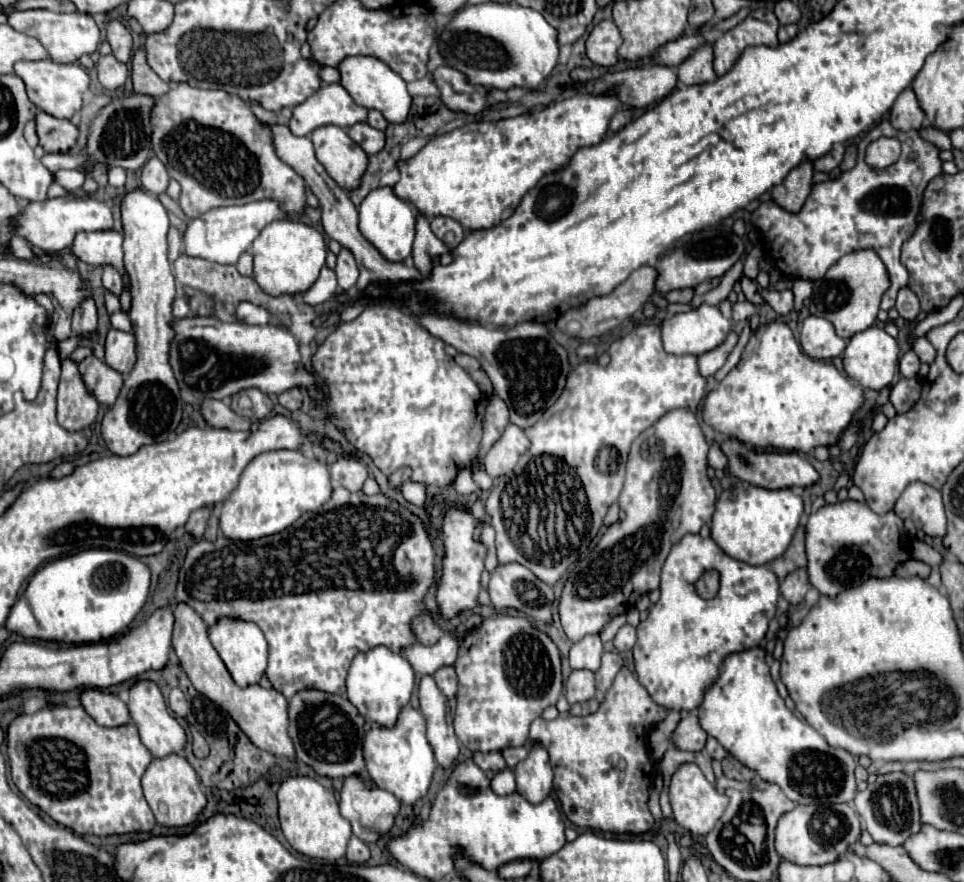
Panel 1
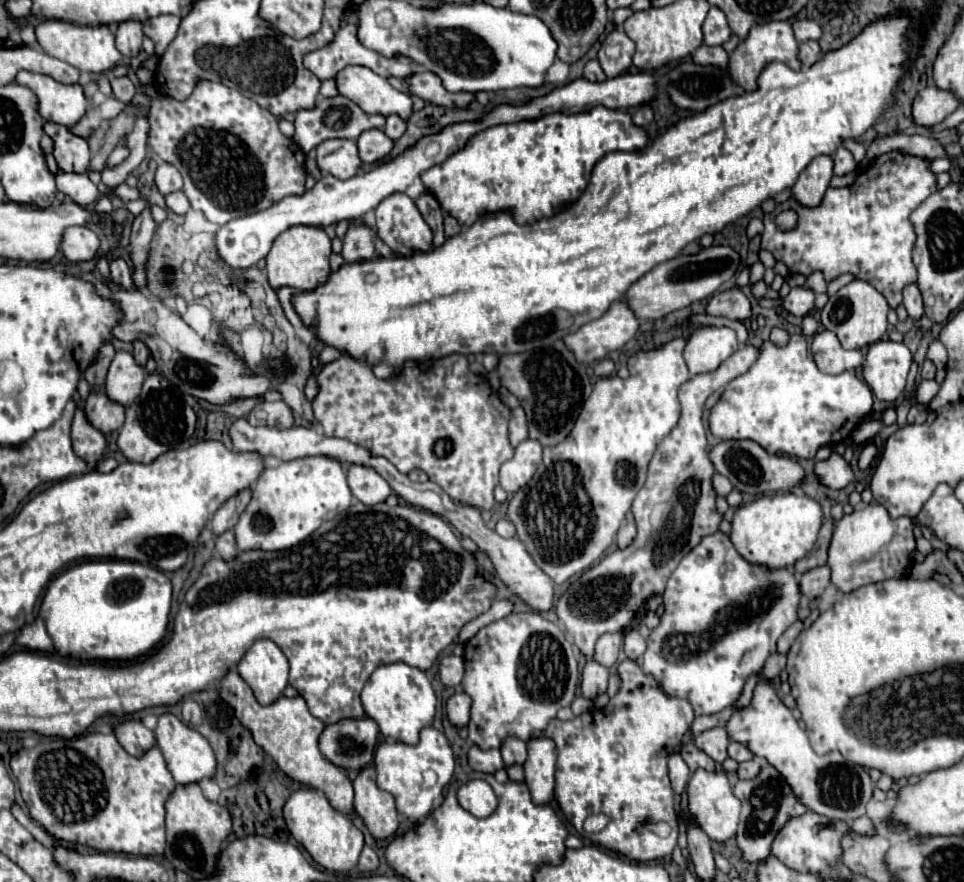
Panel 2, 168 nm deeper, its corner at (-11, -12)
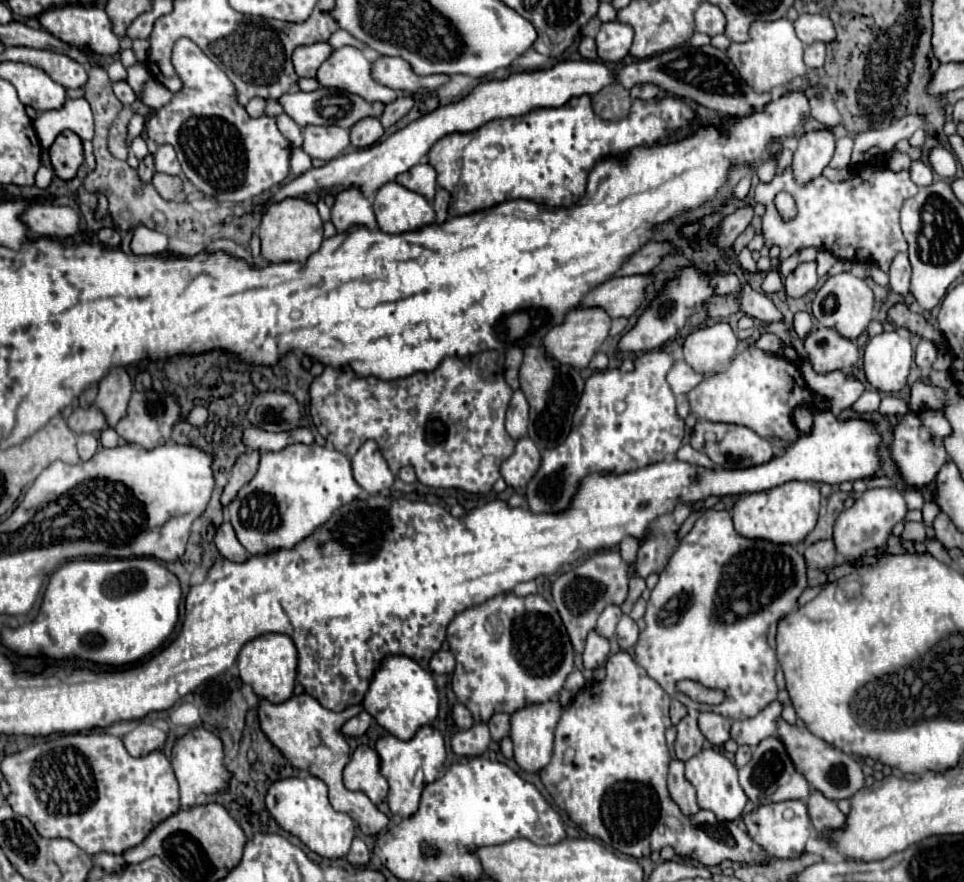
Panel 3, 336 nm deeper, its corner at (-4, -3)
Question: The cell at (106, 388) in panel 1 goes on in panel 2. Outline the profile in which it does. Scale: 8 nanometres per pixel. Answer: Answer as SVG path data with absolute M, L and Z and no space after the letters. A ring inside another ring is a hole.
M92 390L84 404L84 412L86 412L88 420L100 432L112 432L124 424L126 408L120 402L108 398L108 394L104 390L100 390L100 392Z

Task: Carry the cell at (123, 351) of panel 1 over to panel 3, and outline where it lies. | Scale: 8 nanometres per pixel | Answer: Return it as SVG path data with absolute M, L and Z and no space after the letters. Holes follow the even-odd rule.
M113 367L111 373L99 383L95 405L105 415L109 427L115 427L117 421L127 415L127 403L131 391L133 391L133 383L123 367Z

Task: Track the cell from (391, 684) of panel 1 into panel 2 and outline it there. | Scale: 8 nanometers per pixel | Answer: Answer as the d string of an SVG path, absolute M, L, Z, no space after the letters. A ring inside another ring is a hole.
M384 664L372 672L364 690L362 706L384 736L392 736L404 744L416 744L420 728L428 726L436 712L436 694L424 672L408 664Z

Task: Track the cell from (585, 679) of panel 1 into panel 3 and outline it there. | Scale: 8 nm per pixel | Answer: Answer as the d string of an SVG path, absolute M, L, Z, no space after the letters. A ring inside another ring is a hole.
M591 631L587 635L587 643L583 651L583 665L587 669L597 669L607 661L607 655L609 655L609 639Z

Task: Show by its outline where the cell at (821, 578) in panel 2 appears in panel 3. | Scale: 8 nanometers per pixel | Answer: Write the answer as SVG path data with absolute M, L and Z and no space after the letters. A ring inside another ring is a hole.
M823 539L817 543L811 543L805 549L805 561L811 567L817 569L829 569L835 561L837 561L837 551L835 551L835 543L833 539Z

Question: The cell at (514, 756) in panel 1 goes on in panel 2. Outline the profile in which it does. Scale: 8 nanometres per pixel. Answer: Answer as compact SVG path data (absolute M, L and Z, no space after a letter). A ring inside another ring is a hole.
M506 738L500 752L502 752L502 758L504 758L506 766L512 766L512 764L522 766L524 760L528 758L528 746L526 746L526 742L522 742L518 738Z

